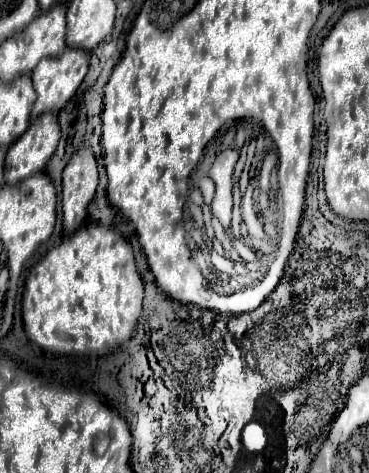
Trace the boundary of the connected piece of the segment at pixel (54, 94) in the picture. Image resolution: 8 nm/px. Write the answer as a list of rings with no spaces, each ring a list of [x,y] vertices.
[[[71,47],[57,59],[41,59],[31,73],[37,93],[31,115],[39,117],[43,113],[59,113],[77,93],[83,77],[87,75],[87,67],[87,53],[71,51]]]

